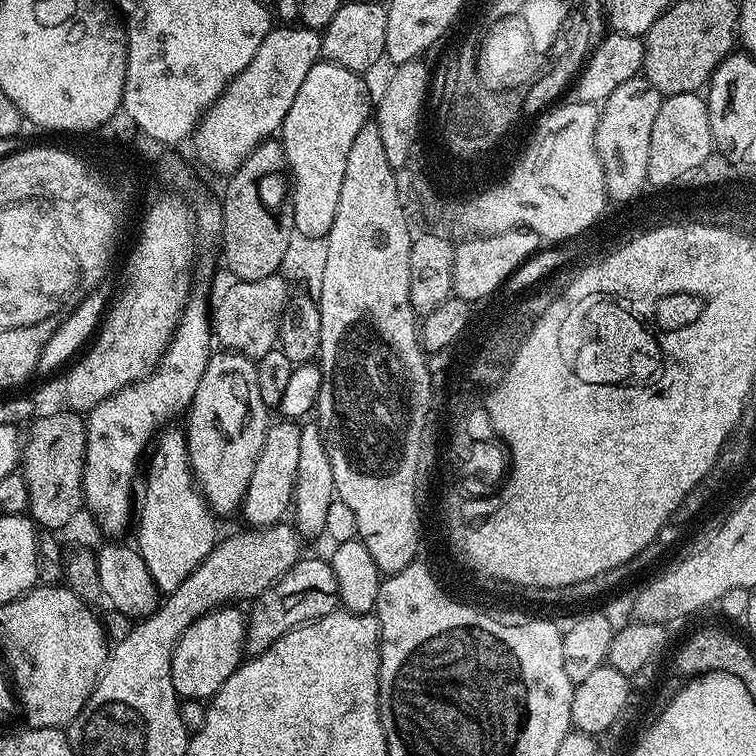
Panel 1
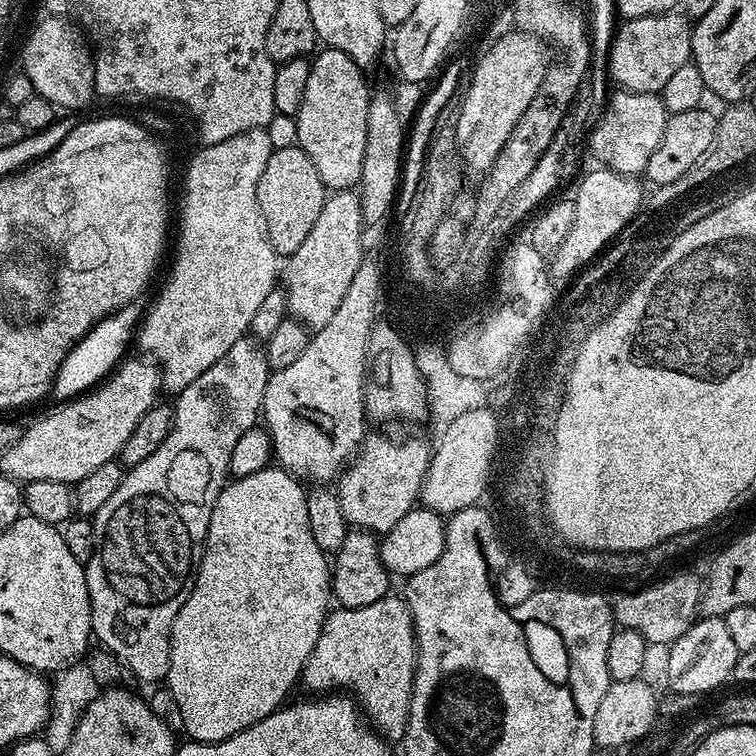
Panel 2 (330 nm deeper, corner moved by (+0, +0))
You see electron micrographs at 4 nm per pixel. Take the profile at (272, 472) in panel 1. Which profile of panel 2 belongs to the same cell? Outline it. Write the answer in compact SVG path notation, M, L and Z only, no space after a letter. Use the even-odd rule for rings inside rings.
M269 466L258 470L258 474L246 474L246 478L229 479L214 502L214 510L210 514L210 526L204 539L204 552L200 556L200 565L196 571L196 581L190 590L190 598L182 602L182 610L178 610L178 618L174 618L170 666L166 677L166 685L168 684L169 690L172 691L172 700L180 711L180 720L184 723L185 730L192 735L189 737L193 741L201 744L222 742L254 726L254 722L262 722L262 718L275 712L289 699L288 691L301 679L306 662L318 642L318 634L322 634L324 620L330 611L328 600L330 604L332 572L329 557L318 546L318 542L314 542L314 525L312 516L308 513L308 496L304 493L303 486L305 487L285 468Z

